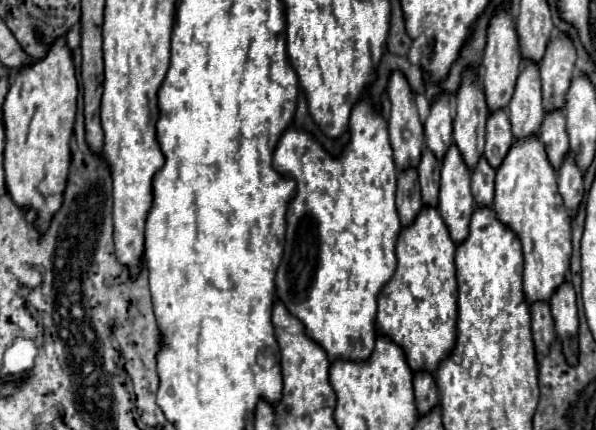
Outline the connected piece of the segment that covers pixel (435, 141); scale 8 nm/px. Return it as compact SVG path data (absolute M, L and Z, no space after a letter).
M439 96L435 100L435 104L431 106L429 118L425 122L425 142L437 160L443 160L449 146L453 144L451 110L449 110L449 98L447 96Z

